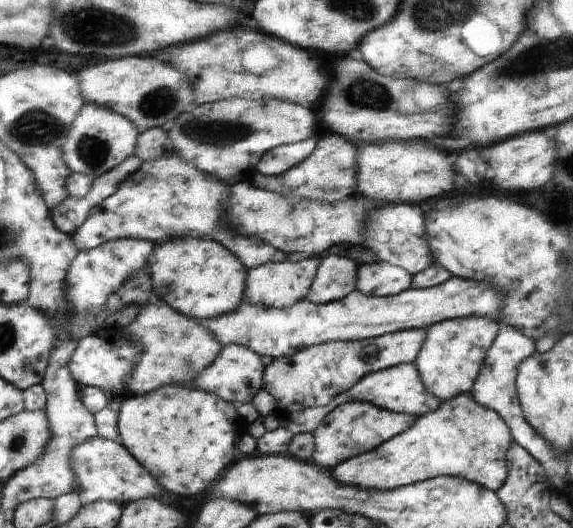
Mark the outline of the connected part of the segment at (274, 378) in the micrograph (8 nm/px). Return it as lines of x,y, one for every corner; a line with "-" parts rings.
408,329
369,340
326,342
297,350
293,356
282,356
265,367
264,388
276,398
278,410
294,404
323,407
369,373
400,364
414,364
426,333
426,329

